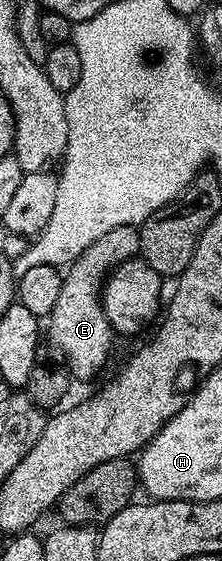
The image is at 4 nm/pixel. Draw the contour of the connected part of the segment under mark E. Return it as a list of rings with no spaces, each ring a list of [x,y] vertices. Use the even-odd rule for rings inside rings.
[[[119,225],[119,229],[103,233],[99,241],[87,245],[81,256],[74,263],[68,264],[61,280],[59,298],[55,300],[55,309],[51,309],[47,316],[47,323],[49,339],[61,350],[66,363],[64,366],[74,380],[89,379],[92,375],[99,374],[101,366],[108,361],[115,332],[107,321],[107,313],[101,304],[101,293],[110,270],[118,263],[125,263],[134,258],[140,250],[140,230],[137,227]]]

